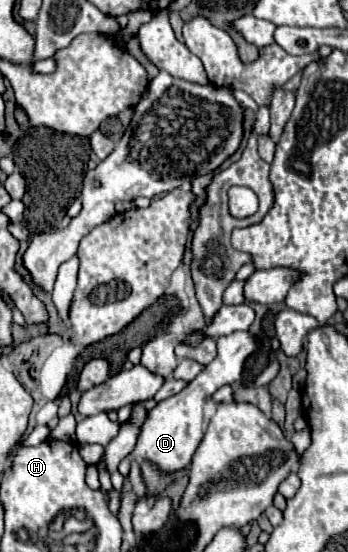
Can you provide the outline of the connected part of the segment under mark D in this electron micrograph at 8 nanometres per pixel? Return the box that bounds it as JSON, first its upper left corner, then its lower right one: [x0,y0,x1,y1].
[118,331,256,477]

